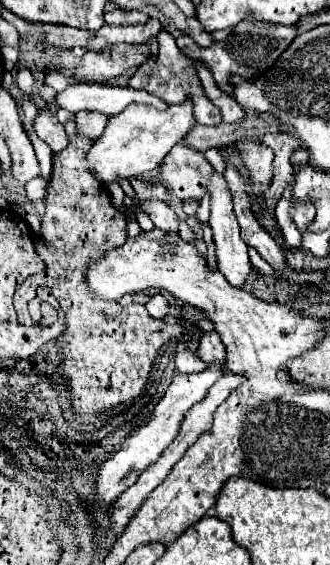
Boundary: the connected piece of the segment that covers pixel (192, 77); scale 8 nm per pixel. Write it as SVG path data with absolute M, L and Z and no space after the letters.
M162 31L158 35L158 45L160 45L160 53L158 53L156 63L154 63L156 69L152 73L148 73L148 75L146 73L132 75L128 85L134 87L134 89L148 91L148 93L168 101L170 105L178 105L178 103L184 103L186 99L190 99L192 105L194 105L194 117L196 117L196 121L200 125L218 125L222 121L222 115L218 115L218 107L214 107L214 103L210 103L210 99L206 97L204 87L202 87L202 83L198 79L198 73L194 71L192 61L176 47L174 37L170 33L166 33L166 31Z

